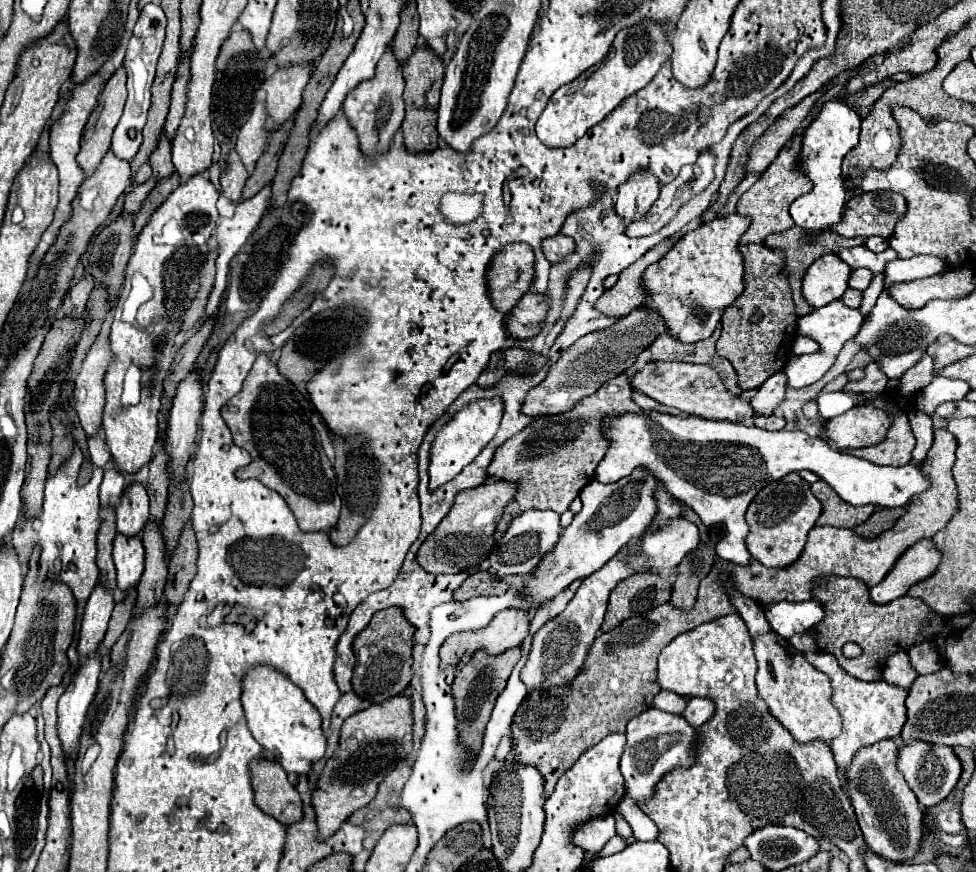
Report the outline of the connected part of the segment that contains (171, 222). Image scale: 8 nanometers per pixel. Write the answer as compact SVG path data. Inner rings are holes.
M195 175L187 179L183 185L179 185L165 203L151 215L149 223L141 231L135 251L127 263L125 271L125 284L119 292L115 305L115 319L111 325L111 351L115 353L113 363L107 369L105 375L105 391L107 391L107 403L105 403L105 415L103 415L103 429L105 429L105 443L109 447L109 453L115 461L115 467L119 473L137 473L143 465L147 465L153 457L153 445L157 441L157 413L161 407L161 395L163 395L163 379L173 363L175 357L175 335L181 331L181 317L189 309L189 303L193 303L199 287L199 277L203 263L207 261L207 237L215 231L215 221L219 219L219 211L215 207L219 199L219 191L215 185L201 175ZM153 327L149 333L147 329ZM135 363L141 367L141 401L135 407L127 407L121 415L113 415L113 409L119 407L121 397L121 383L129 369L129 365Z

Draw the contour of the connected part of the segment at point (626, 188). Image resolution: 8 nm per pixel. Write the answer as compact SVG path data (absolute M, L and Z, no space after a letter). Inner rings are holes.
M641 171L629 177L627 183L623 183L617 191L615 211L625 221L637 221L643 219L649 211L649 207L659 197L659 183L649 171Z

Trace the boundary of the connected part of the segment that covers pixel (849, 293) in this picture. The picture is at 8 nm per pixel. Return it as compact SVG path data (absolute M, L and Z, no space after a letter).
M847 289L847 291L843 293L841 301L843 301L847 307L851 307L851 309L859 309L859 307L861 307L861 301L863 301L863 293L857 291L857 289Z

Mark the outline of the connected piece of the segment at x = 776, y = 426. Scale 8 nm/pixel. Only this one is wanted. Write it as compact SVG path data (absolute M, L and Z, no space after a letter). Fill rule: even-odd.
M769 415L769 417L755 417L753 421L757 427L761 429L771 429L771 431L779 431L783 429L785 425L785 419L783 417L777 417L777 415Z

